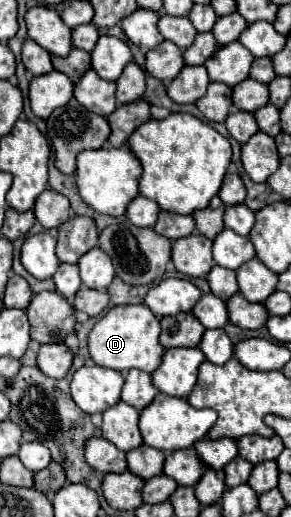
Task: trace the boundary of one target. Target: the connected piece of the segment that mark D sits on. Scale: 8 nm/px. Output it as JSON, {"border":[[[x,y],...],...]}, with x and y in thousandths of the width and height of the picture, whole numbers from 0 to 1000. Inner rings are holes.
{"border":[[[502,588],[454,592],[392,592],[371,607],[330,623],[309,642],[309,689],[337,708],[392,712],[405,720],[440,720],[447,712],[474,712],[495,720],[529,720],[564,689],[564,673],[550,665],[550,623],[522,607]]]}

